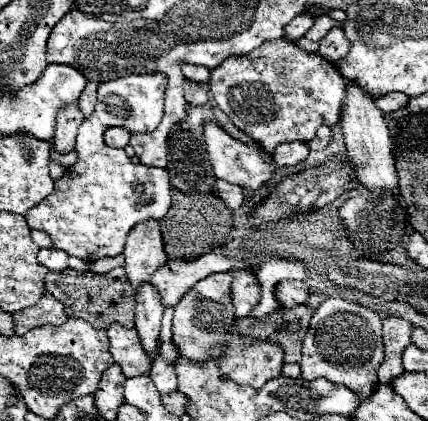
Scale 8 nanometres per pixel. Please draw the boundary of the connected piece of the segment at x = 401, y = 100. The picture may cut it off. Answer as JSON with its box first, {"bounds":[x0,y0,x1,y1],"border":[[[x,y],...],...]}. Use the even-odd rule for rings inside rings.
{"bounds":[375,92,409,114],"border":[[[389,92],[389,94],[385,94],[385,96],[379,96],[379,98],[375,100],[375,104],[377,104],[377,108],[379,108],[381,112],[391,114],[391,112],[395,112],[395,110],[399,110],[399,108],[405,108],[405,106],[409,104],[409,96],[405,96],[403,92]]]}

